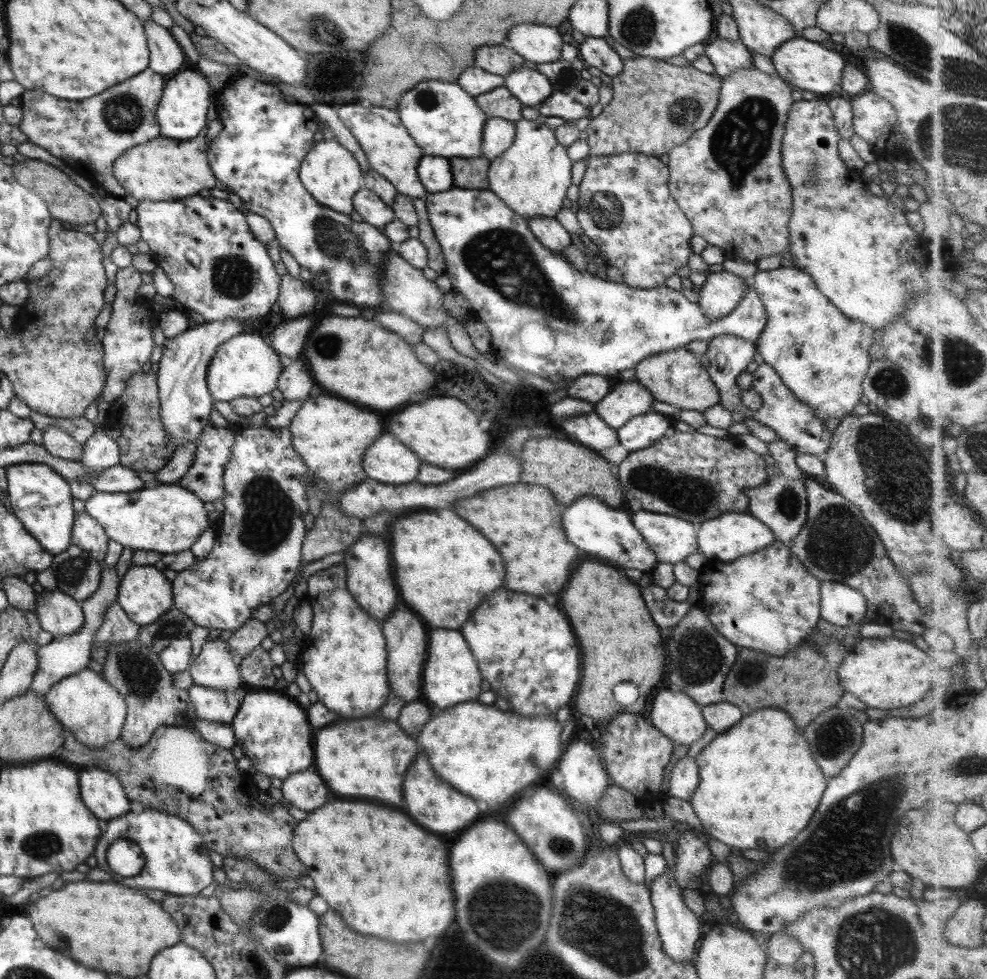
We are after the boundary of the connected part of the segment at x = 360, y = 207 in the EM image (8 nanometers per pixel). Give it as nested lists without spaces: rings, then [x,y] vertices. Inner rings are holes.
[[[361,186],[353,195],[352,209],[362,221],[381,230],[393,217],[392,207],[387,206],[376,194]]]

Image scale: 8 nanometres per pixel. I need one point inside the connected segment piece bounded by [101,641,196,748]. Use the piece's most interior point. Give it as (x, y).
(151, 700)

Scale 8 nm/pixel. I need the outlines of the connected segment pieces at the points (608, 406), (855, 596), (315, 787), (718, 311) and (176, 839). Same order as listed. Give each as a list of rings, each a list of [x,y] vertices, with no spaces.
[[[622,381],[594,404],[594,411],[607,426],[617,430],[630,418],[651,411],[655,402],[637,381]]]
[[[820,582],[820,618],[835,626],[847,626],[865,616],[865,597],[851,586],[837,582]]]
[[[300,770],[289,774],[282,780],[281,794],[287,806],[311,812],[325,802],[327,788],[313,770]]]
[[[727,271],[708,272],[697,293],[701,314],[711,322],[727,316],[742,299],[745,281]]]
[[[133,806],[120,817],[102,823],[102,833],[96,842],[95,852],[96,866],[99,870],[103,872],[110,870],[105,864],[106,860],[99,860],[99,858],[104,858],[103,852],[111,842],[121,839],[132,841],[139,847],[145,858],[145,866],[137,874],[137,878],[121,878],[115,874],[113,880],[117,884],[139,888],[139,890],[161,890],[169,895],[197,895],[205,886],[211,884],[213,877],[218,875],[209,859],[208,848],[203,837],[188,822],[175,815]]]

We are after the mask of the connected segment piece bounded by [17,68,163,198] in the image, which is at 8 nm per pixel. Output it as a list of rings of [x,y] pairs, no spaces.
[[[149,68],[81,102],[59,100],[39,90],[24,89],[17,102],[22,113],[18,129],[31,144],[60,158],[77,175],[96,184],[108,196],[123,198],[128,192],[113,178],[113,163],[131,146],[149,142],[160,135],[155,110],[162,90],[163,76]]]

